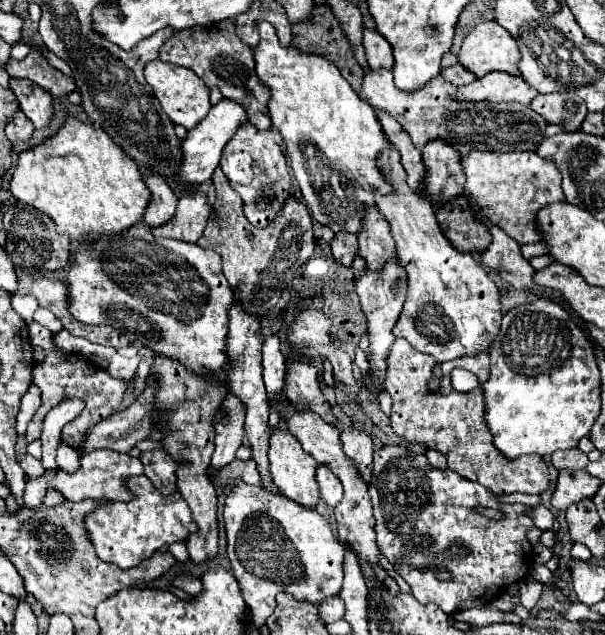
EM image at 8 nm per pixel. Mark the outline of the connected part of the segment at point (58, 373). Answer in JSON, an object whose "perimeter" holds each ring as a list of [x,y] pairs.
{"perimeter":[[[30,322],[28,328],[30,328],[30,342],[34,346],[40,346],[44,350],[44,362],[34,368],[34,384],[42,390],[42,406],[34,414],[32,422],[28,424],[26,442],[34,442],[36,438],[40,438],[40,434],[42,434],[42,418],[46,416],[46,412],[52,406],[56,406],[64,398],[78,396],[78,398],[82,398],[86,402],[86,408],[82,410],[82,414],[76,420],[72,420],[70,424],[66,424],[62,428],[62,442],[64,444],[70,444],[70,446],[76,446],[84,438],[84,434],[86,434],[88,428],[92,428],[94,424],[98,424],[100,420],[108,418],[112,412],[118,410],[118,406],[122,402],[122,396],[126,392],[126,382],[124,380],[118,380],[118,378],[112,378],[108,374],[108,370],[102,370],[88,356],[66,354],[60,348],[56,348],[52,332],[48,328],[44,328],[42,324]]]}

